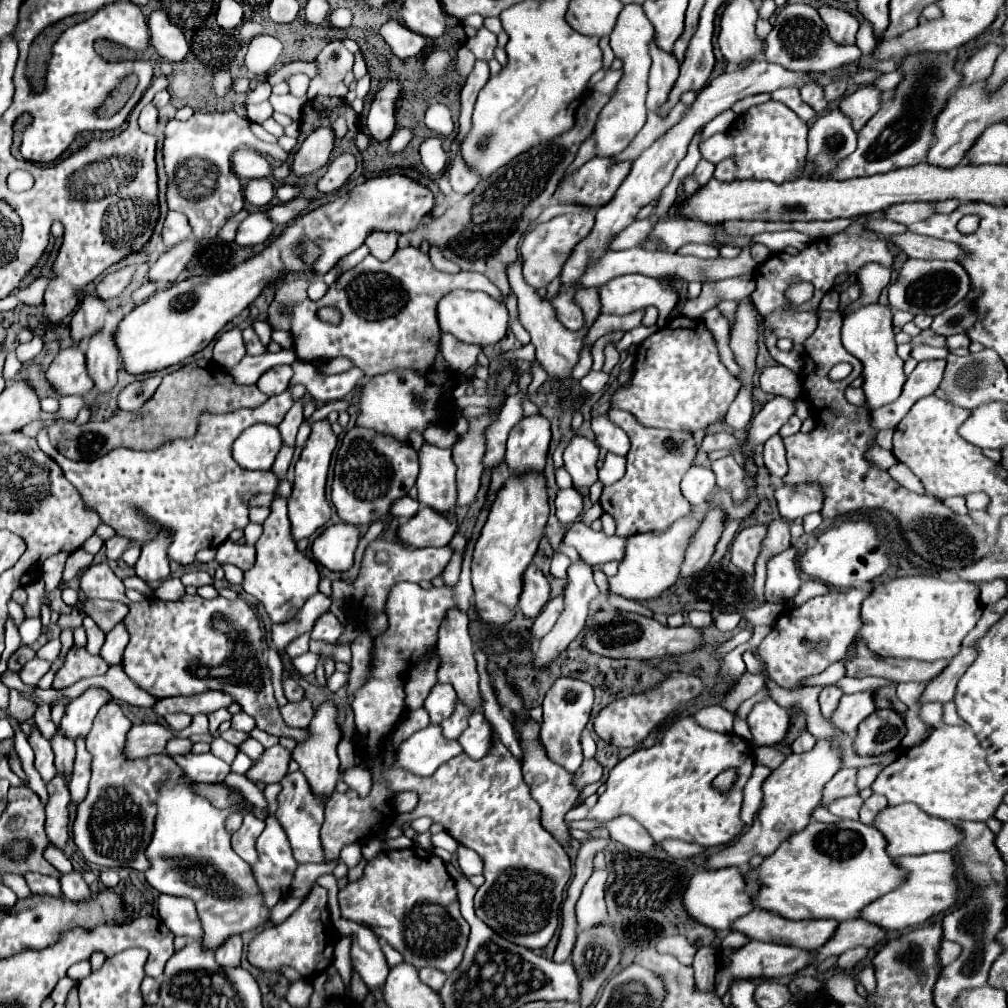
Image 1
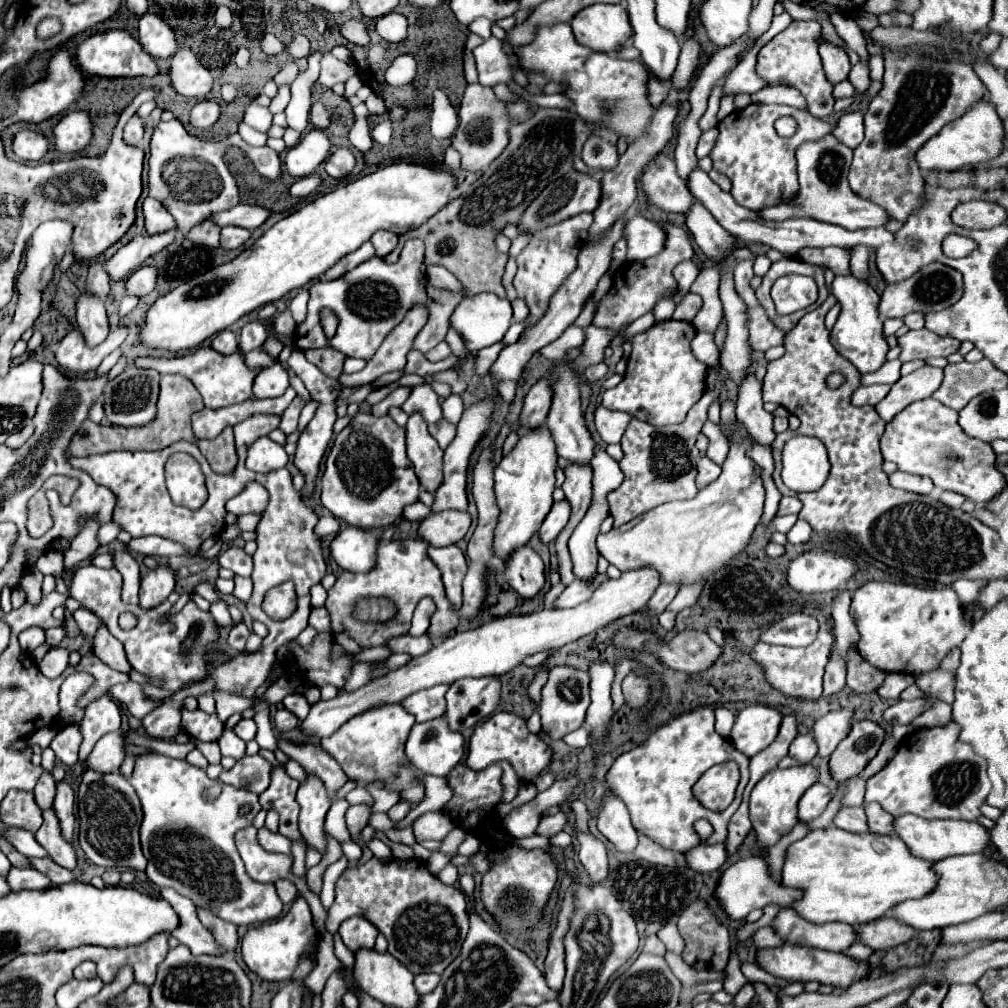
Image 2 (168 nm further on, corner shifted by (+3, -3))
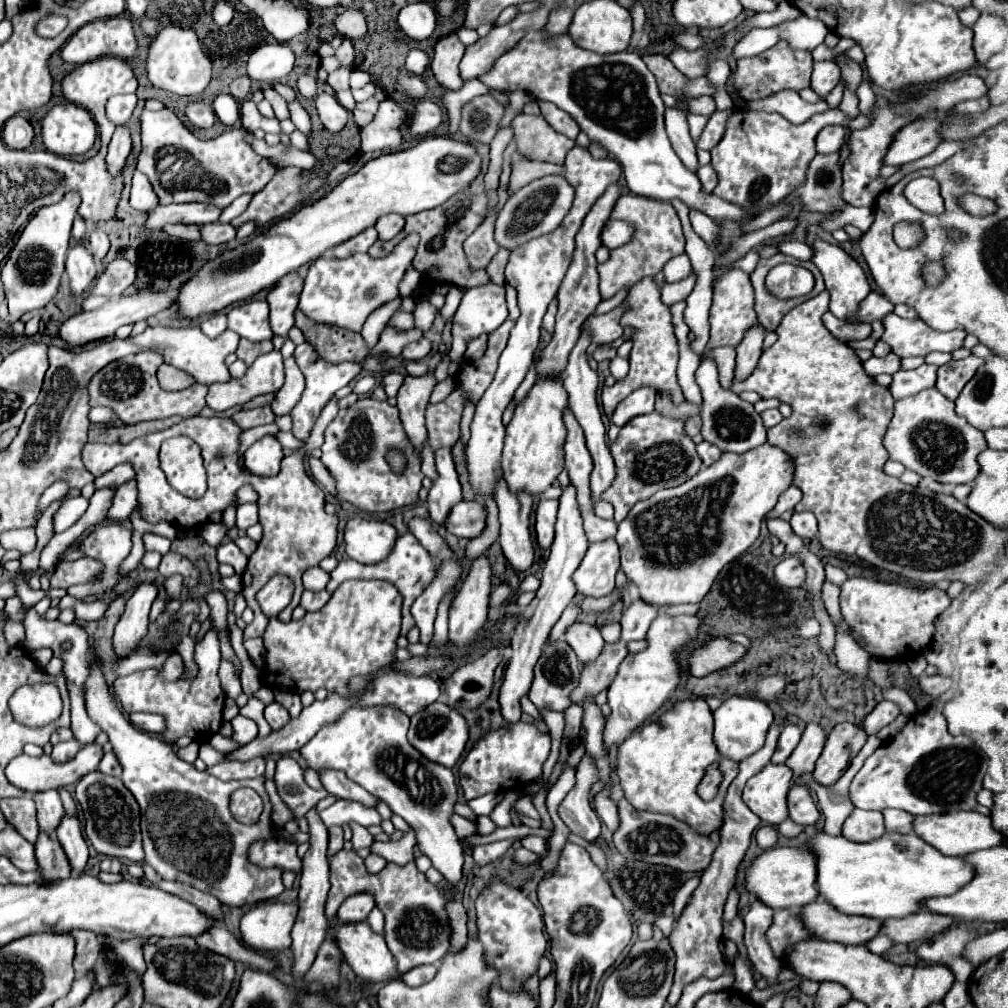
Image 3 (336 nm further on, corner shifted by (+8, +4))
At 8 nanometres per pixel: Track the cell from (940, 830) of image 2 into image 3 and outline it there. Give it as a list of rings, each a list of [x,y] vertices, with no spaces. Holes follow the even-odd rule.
[[[954,811],[954,813],[942,813],[942,815],[924,815],[914,819],[914,833],[922,837],[926,843],[934,845],[944,855],[962,857],[972,851],[990,849],[1004,843],[1004,837],[992,829],[990,817],[978,813],[978,811]]]

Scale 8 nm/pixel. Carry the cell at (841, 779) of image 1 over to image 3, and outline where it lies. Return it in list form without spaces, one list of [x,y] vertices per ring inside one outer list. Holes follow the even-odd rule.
[[[794,785],[788,793],[788,809],[790,809],[790,819],[798,825],[814,825],[820,817],[820,811],[816,803],[812,801],[808,789],[804,785]]]

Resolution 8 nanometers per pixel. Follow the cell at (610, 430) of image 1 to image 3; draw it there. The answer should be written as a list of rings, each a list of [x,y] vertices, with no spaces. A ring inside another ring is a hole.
[[[642,387],[642,389],[632,391],[632,393],[616,407],[614,415],[610,417],[610,423],[622,427],[622,425],[626,425],[632,417],[652,413],[652,411],[654,411],[654,397],[656,397],[656,389],[650,389],[650,387]]]

